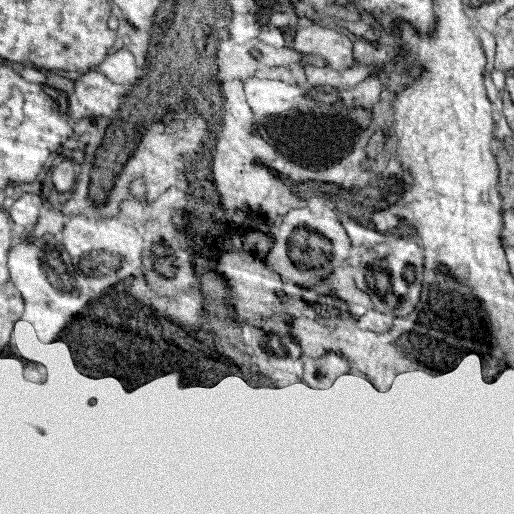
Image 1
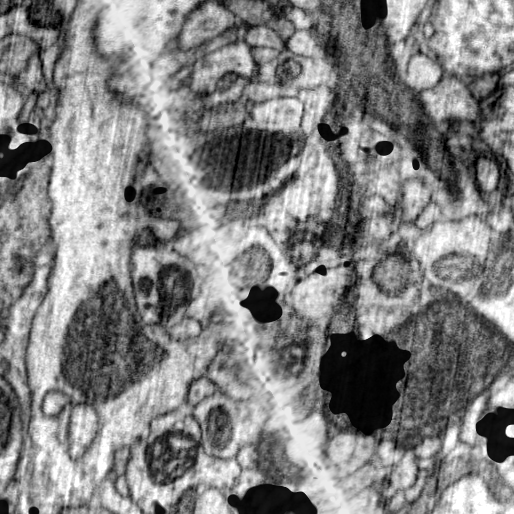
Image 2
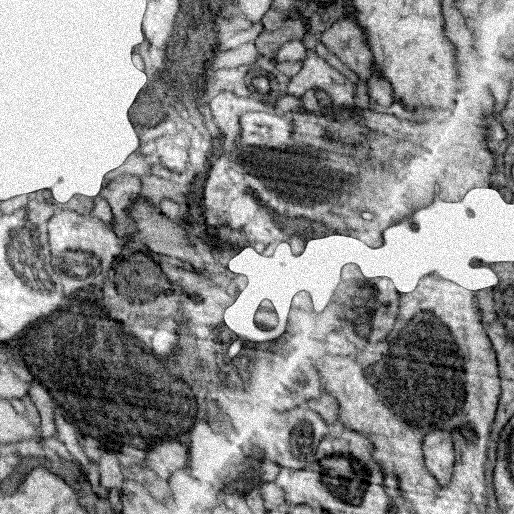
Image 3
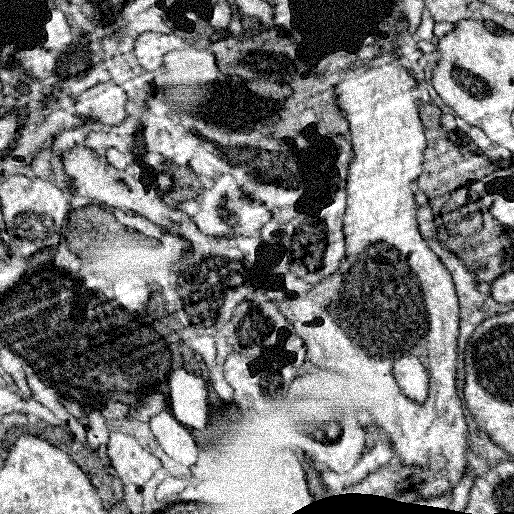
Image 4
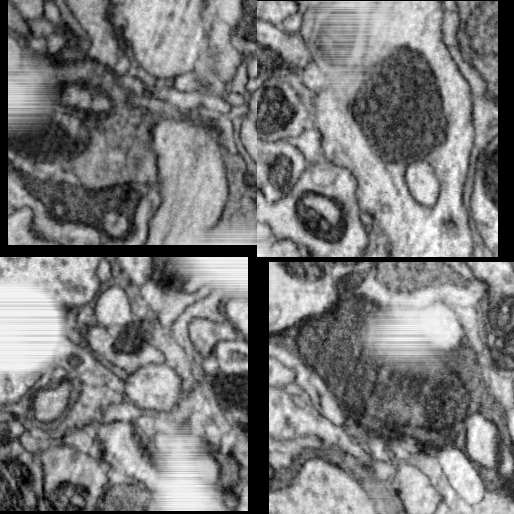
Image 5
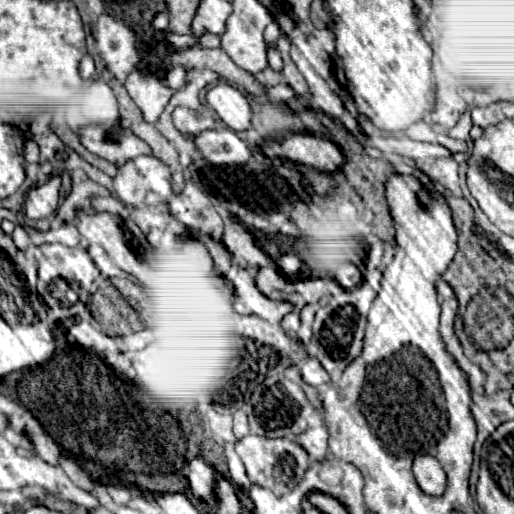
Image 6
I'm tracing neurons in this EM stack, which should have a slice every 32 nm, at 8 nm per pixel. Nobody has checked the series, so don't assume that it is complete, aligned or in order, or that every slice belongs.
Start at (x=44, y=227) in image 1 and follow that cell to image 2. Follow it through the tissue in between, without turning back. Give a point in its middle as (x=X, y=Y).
(x=500, y=222)

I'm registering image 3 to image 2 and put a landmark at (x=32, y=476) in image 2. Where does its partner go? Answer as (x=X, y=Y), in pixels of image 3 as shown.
(x=482, y=508)

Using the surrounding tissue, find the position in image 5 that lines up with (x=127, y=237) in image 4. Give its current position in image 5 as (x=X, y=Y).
(x=440, y=272)

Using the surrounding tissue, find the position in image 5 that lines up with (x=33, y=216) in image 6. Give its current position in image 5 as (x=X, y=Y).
(x=44, y=418)

